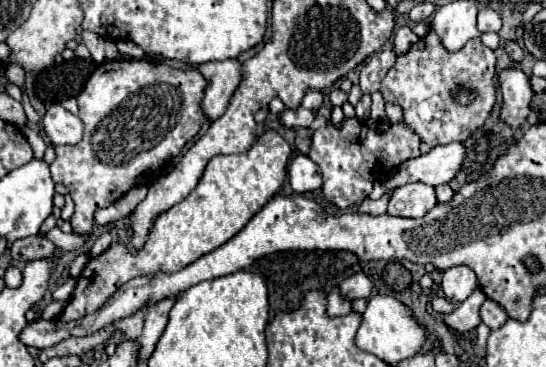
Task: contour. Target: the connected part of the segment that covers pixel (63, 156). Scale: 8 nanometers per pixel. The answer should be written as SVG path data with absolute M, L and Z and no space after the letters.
M111 60L111 62L101 64L101 66L89 76L89 80L85 82L85 88L83 88L81 94L77 96L77 102L79 102L79 118L81 118L83 124L85 124L85 136L83 136L83 140L81 140L79 144L75 144L75 146L57 146L57 148L55 148L57 158L55 158L55 162L51 164L53 182L59 182L59 184L67 186L67 190L69 190L73 202L75 202L75 212L73 212L73 216L71 216L71 220L69 220L71 226L73 226L73 232L89 232L89 230L93 228L93 224L95 224L93 214L95 214L97 210L107 208L107 206L111 206L113 202L117 202L117 200L119 200L123 194L127 194L133 186L137 186L137 184L149 184L151 180L155 180L157 174L161 172L161 168L163 168L169 160L177 158L177 156L181 154L183 146L201 132L203 124L207 122L207 118L205 118L205 114L203 114L203 110L201 110L201 100L203 100L203 94L205 94L205 86L207 86L207 80L205 80L203 74L199 74L197 70L183 72L183 70L175 70L175 68L169 68L169 66L163 66L163 64L153 64L153 62L147 62L147 60Z

